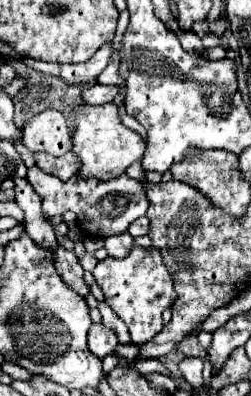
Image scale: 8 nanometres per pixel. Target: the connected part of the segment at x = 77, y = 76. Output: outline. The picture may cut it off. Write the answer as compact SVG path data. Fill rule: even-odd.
M105 43L89 61L85 63L71 63L71 65L59 65L59 63L43 63L43 61L35 61L29 57L23 57L23 63L29 65L35 71L41 71L45 75L53 75L53 77L61 77L67 83L87 83L87 81L95 81L99 77L99 73L107 67L109 57L113 55L113 43Z

